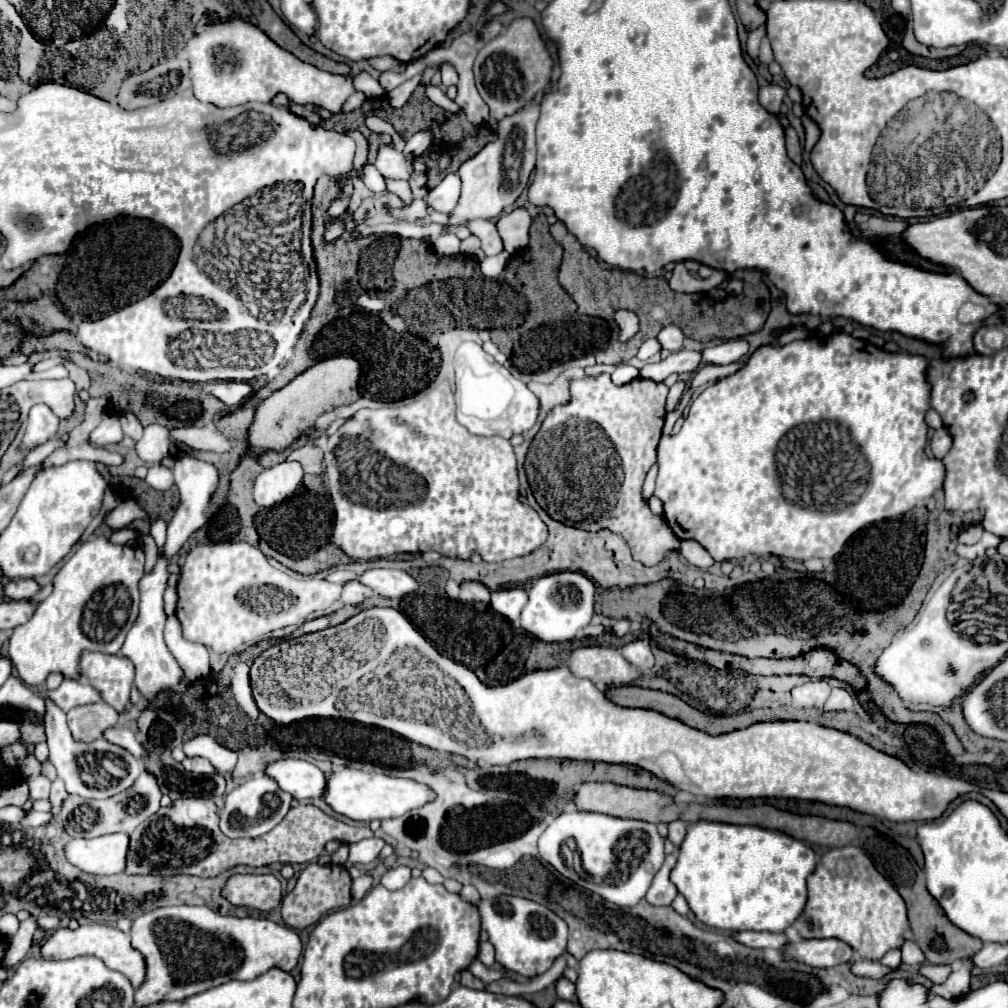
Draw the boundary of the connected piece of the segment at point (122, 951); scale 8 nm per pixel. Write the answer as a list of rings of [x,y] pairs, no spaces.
[[[85,924],[85,926],[79,926],[77,930],[57,928],[41,944],[41,956],[47,958],[47,960],[67,960],[67,958],[83,956],[83,954],[101,958],[111,970],[117,970],[117,972],[125,974],[135,988],[145,978],[145,962],[143,962],[143,956],[135,948],[131,948],[129,934],[125,934],[125,932],[121,932],[121,930],[113,928],[113,926],[105,926],[105,924]]]

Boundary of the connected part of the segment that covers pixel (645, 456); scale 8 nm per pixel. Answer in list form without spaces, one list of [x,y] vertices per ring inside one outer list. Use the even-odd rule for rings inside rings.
[[[609,374],[573,382],[573,400],[565,406],[553,408],[547,414],[539,434],[533,438],[525,460],[531,490],[541,508],[545,508],[551,518],[581,530],[595,532],[601,528],[609,528],[611,532],[621,534],[631,548],[631,556],[645,566],[657,566],[659,562],[663,562],[663,558],[667,558],[667,554],[681,548],[681,540],[675,538],[663,516],[649,510],[641,492],[645,474],[657,460],[657,444],[665,420],[667,390],[669,388],[663,382],[645,378],[635,378],[625,386],[615,386]]]

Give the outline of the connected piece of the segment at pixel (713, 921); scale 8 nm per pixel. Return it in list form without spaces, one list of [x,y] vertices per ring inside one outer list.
[[[699,820],[687,826],[671,882],[685,896],[697,920],[711,928],[783,932],[803,912],[805,880],[815,864],[815,852],[785,832]]]

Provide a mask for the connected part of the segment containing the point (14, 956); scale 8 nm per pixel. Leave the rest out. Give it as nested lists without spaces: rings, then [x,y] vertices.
[[[29,916],[25,922],[21,922],[13,942],[7,948],[7,954],[3,954],[3,968],[5,970],[13,970],[25,958],[27,950],[33,944],[33,934],[35,934],[37,928],[39,928],[37,916]]]

